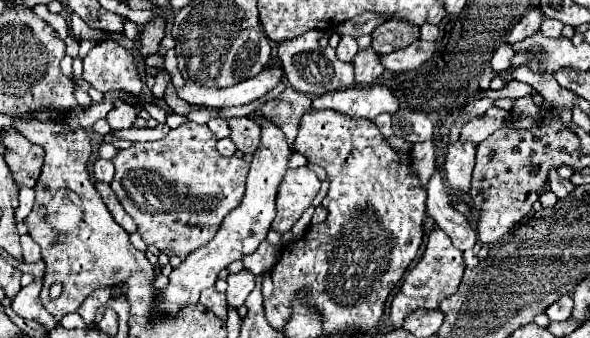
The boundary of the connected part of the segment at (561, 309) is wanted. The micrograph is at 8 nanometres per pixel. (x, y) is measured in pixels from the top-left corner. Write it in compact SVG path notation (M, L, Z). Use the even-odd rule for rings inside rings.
M563 295L559 301L549 305L545 313L551 321L565 321L571 317L571 311L573 311L573 299L569 295Z

